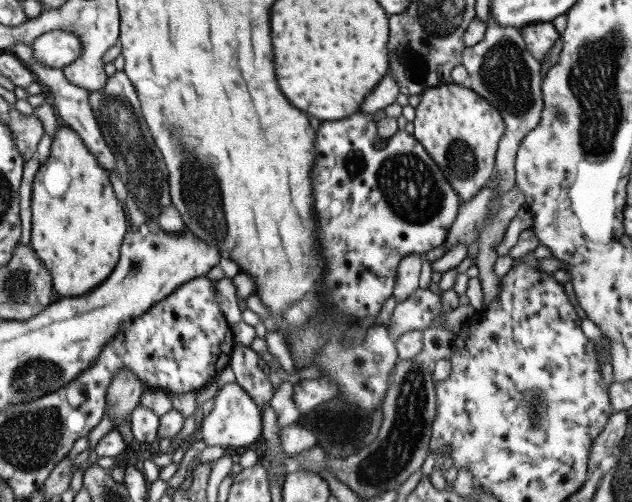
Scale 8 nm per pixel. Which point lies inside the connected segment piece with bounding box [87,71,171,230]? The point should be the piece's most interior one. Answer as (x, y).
(117, 111)

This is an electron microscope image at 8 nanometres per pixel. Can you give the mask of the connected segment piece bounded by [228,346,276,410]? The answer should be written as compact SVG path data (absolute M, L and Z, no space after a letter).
M234 346L228 364L236 383L261 410L276 390L267 379L267 371L259 368L257 361L255 352L249 347Z

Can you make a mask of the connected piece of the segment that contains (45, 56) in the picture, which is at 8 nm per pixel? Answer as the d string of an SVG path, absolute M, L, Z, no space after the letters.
M58 28L40 34L32 40L31 47L32 58L47 68L62 69L67 64L72 63L80 53L80 42L76 39L76 33L67 32L65 28Z

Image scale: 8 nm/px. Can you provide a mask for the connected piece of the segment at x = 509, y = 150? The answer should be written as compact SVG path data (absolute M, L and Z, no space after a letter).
M489 15L483 38L473 46L461 51L461 66L467 71L469 89L482 96L499 114L504 122L504 133L499 139L495 160L496 198L490 202L488 216L482 226L496 213L500 198L506 190L514 186L514 158L521 139L537 126L540 119L542 92L540 90L541 64L525 46L520 31L515 27L500 27Z

